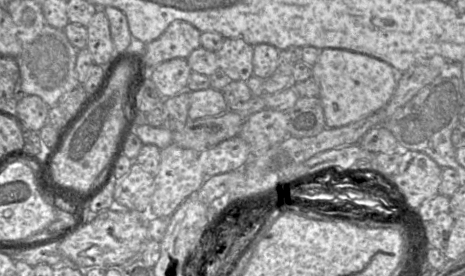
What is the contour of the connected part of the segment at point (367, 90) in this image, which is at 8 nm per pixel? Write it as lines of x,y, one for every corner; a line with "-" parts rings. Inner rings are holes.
322,49
312,68
312,76
319,86
318,97
323,105
326,128
344,126
381,110
391,99
399,76
387,62
346,49

